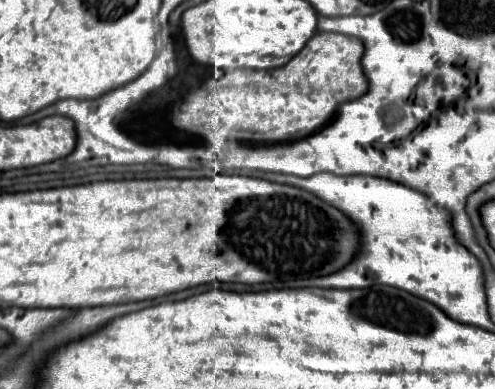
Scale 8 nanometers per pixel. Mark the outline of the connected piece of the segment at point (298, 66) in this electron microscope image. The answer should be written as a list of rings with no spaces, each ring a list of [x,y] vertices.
[[[317,32],[283,68],[233,70],[217,80],[207,80],[175,106],[171,124],[207,142],[235,140],[247,144],[275,144],[307,138],[323,128],[343,102],[355,100],[367,92],[361,56],[363,44],[359,40]]]

